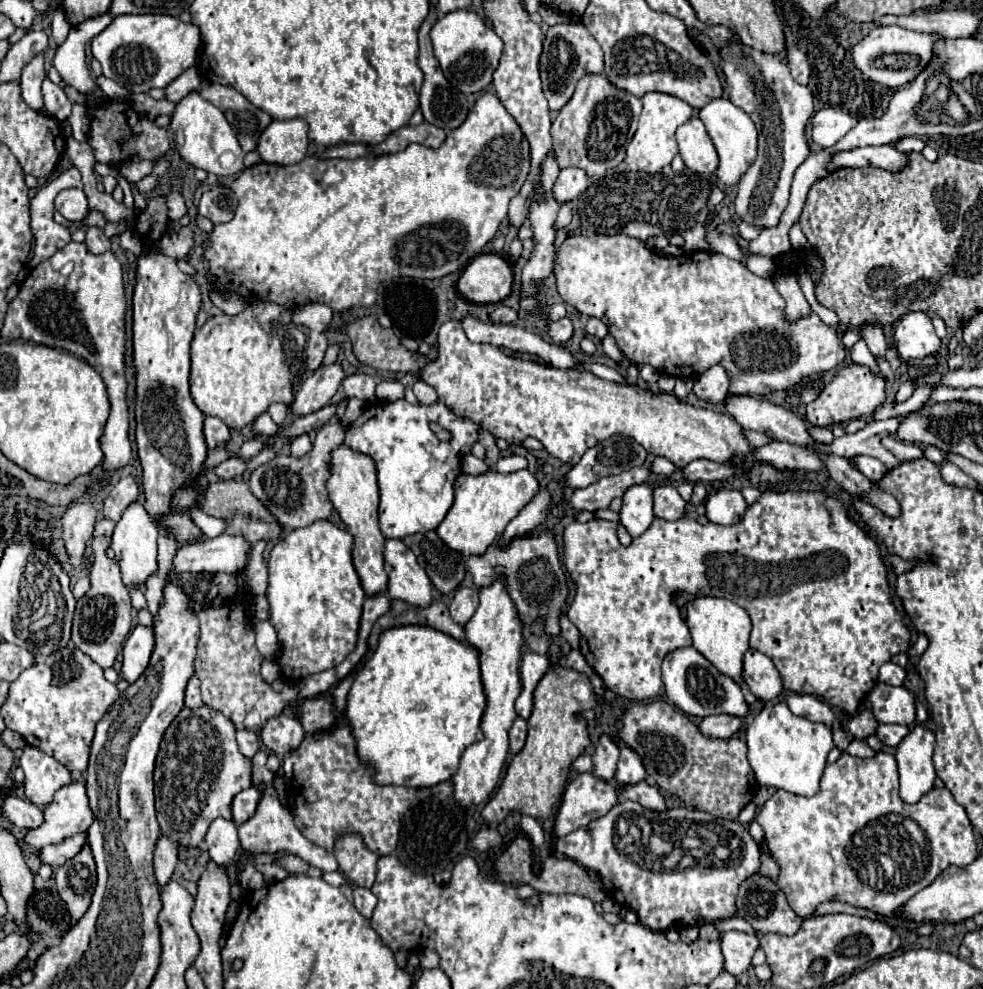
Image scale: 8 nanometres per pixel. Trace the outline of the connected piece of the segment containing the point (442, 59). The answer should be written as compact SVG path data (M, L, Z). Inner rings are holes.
M455 10L437 20L437 24L431 30L433 50L435 58L441 64L441 70L445 72L445 78L463 94L481 92L489 82L491 74L497 68L497 62L501 58L503 42L501 38L479 18L479 14L469 10Z

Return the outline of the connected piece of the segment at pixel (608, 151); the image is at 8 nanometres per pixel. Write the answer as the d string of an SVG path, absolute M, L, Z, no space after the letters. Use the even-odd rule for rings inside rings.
M605 72L583 76L577 82L575 94L571 96L569 104L565 104L565 108L561 108L559 114L553 118L551 136L559 166L583 168L591 178L605 176L609 172L605 170L605 164L623 162L627 144L637 130L641 108L641 98L609 84Z

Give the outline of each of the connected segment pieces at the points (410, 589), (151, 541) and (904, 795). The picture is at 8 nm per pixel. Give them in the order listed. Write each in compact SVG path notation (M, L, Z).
M401 540L385 542L385 570L389 574L389 596L415 606L429 606L431 580L417 564L413 552Z
M141 502L129 504L129 508L123 512L121 520L115 524L113 530L113 542L111 542L115 556L121 566L121 576L125 586L143 586L147 576L155 572L157 568L157 522L149 516L145 506Z
M923 726L911 728L911 732L897 746L895 760L899 766L899 796L905 804L915 804L933 790L937 778L933 768L935 734Z

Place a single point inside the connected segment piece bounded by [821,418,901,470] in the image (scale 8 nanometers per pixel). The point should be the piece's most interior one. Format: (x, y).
(867, 441)

